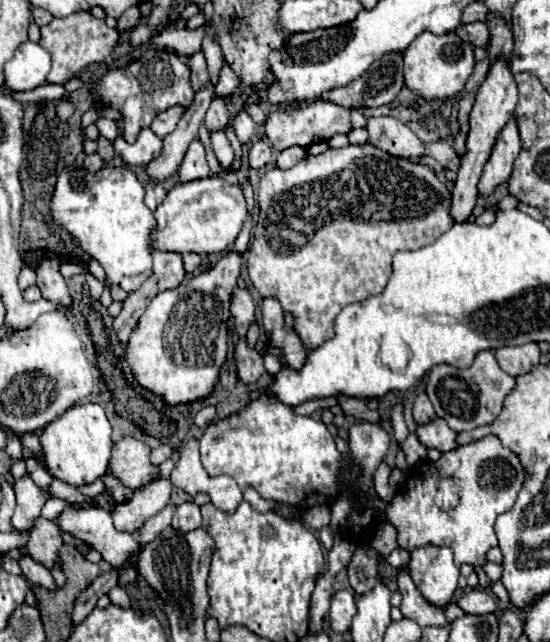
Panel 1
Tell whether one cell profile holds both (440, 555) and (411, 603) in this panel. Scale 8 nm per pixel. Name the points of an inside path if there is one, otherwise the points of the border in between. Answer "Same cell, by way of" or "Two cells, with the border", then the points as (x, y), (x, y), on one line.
Two cells, with the border (406, 569), (410, 573), (416, 588), (422, 593), (424, 600), (437, 606), (437, 608), (443, 609)

